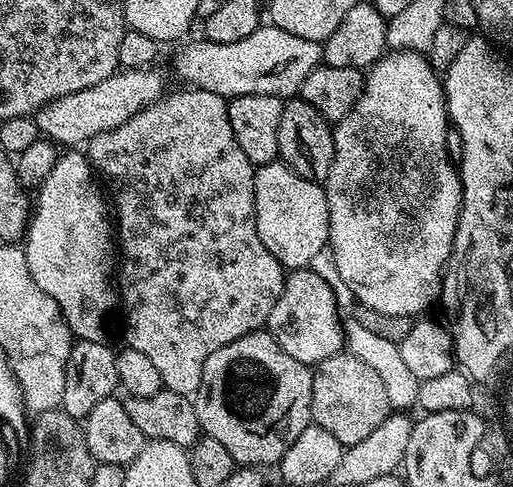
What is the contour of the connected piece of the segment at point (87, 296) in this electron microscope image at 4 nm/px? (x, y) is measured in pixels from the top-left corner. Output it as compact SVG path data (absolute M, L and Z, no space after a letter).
M62 151L51 174L47 174L47 182L36 189L35 203L23 237L31 278L35 278L39 290L43 290L57 303L61 317L65 319L65 324L74 337L87 342L112 341L113 331L116 328L118 331L119 328L119 288L115 283L115 264L113 268L115 228L111 223L111 208L107 203L106 193L104 196L100 187L102 185L84 151Z

